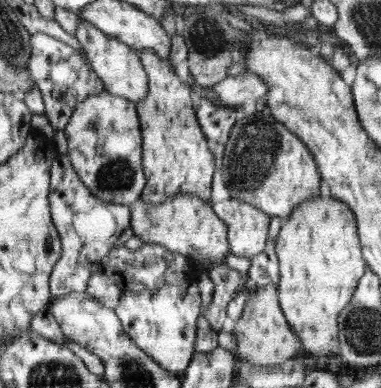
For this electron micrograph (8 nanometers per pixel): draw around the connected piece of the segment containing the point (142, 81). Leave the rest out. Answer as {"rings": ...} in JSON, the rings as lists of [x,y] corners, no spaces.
{"rings":[[[81,17],[78,20],[76,30],[74,30],[74,36],[87,53],[87,59],[92,66],[92,70],[105,85],[105,92],[122,96],[135,104],[142,102],[148,96],[147,71],[143,68],[142,57],[134,48],[130,48],[128,44],[108,36],[107,33],[102,32]]]}

